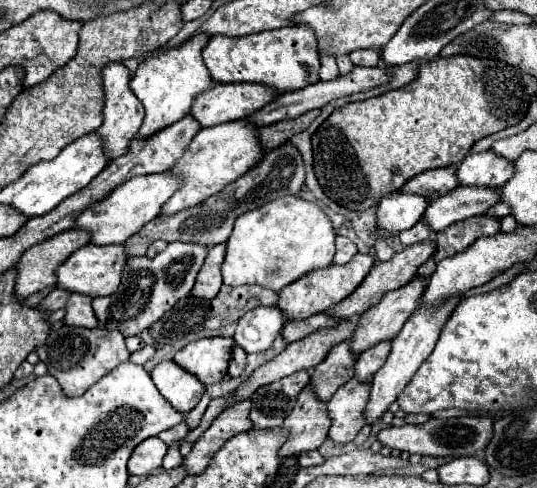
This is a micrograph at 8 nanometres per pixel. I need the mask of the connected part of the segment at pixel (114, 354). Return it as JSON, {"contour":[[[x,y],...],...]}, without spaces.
{"contour":[[[63,326],[47,336],[47,342],[37,350],[39,360],[47,364],[49,374],[57,378],[63,392],[67,396],[81,396],[87,388],[99,382],[105,374],[109,374],[121,362],[127,362],[131,352],[125,346],[125,336],[119,330],[103,330],[103,328],[71,328]]]}

